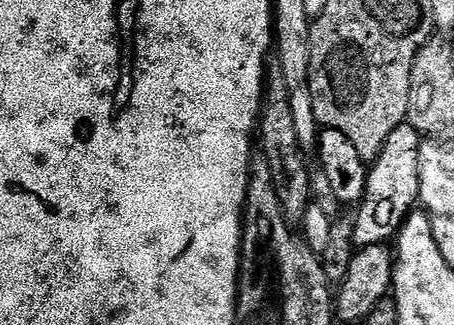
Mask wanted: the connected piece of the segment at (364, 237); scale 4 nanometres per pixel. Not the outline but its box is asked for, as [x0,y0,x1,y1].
[353,122,423,248]

